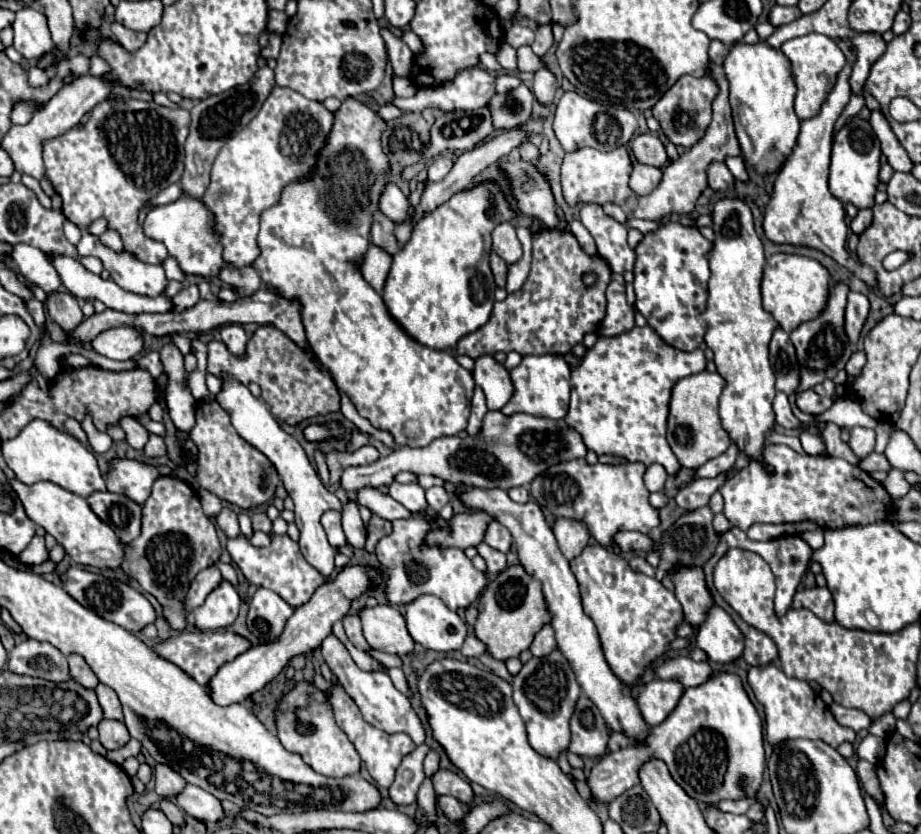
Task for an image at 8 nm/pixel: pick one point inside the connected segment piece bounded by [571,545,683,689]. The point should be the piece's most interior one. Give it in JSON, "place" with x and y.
{"place":[635,615]}

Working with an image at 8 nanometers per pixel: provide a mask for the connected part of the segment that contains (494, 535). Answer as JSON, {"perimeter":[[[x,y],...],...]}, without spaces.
{"perimeter":[[[491,521],[485,529],[485,543],[497,551],[507,553],[511,547],[511,533],[507,527],[503,527],[497,521]]]}

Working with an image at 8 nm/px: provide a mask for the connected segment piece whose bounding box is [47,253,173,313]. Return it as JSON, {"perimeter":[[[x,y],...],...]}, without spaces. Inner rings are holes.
{"perimeter":[[[51,253],[47,255],[47,259],[53,263],[53,267],[57,269],[63,285],[75,295],[75,297],[81,297],[81,299],[87,299],[87,301],[103,301],[109,309],[115,309],[115,311],[123,311],[123,313],[165,313],[165,311],[171,311],[173,309],[173,303],[171,299],[167,299],[165,295],[155,295],[155,297],[149,297],[149,295],[139,295],[139,293],[129,293],[125,289],[121,289],[115,281],[111,279],[103,279],[101,275],[95,275],[91,271],[87,271],[77,259],[73,257],[67,257],[67,255],[59,255],[59,253]]]}

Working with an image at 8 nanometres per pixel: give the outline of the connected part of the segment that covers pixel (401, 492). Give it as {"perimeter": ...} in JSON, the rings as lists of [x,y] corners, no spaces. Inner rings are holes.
{"perimeter":[[[393,481],[389,485],[389,495],[409,511],[427,509],[425,489],[421,485],[417,485],[417,483],[397,483],[397,481]]]}

